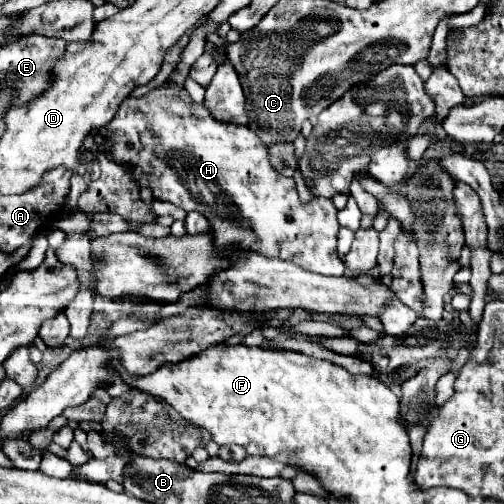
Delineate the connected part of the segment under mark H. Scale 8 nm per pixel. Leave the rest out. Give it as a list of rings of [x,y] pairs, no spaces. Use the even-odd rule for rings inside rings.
[[[171,77],[161,87],[155,87],[145,97],[129,97],[119,107],[117,117],[105,127],[105,135],[111,139],[111,159],[117,165],[133,167],[131,175],[137,187],[149,187],[153,199],[167,201],[185,211],[199,211],[211,223],[211,233],[219,247],[241,245],[247,251],[261,253],[263,257],[275,257],[291,261],[307,271],[321,275],[343,275],[345,265],[337,255],[337,209],[331,199],[317,197],[307,205],[301,205],[293,179],[283,177],[269,165],[269,155],[263,141],[247,125],[227,123],[215,119],[203,103],[193,103],[187,91],[173,85]]]

